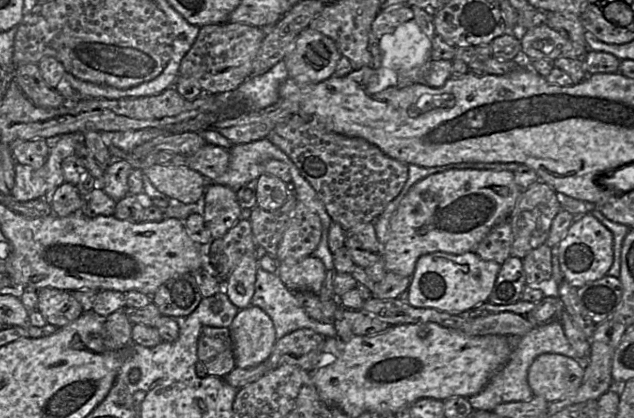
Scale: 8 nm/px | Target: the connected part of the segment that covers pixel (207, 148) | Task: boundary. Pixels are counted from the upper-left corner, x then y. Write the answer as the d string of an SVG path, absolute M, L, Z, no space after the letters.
M205 144L195 153L187 157L186 165L201 173L207 180L214 180L228 168L229 149Z

